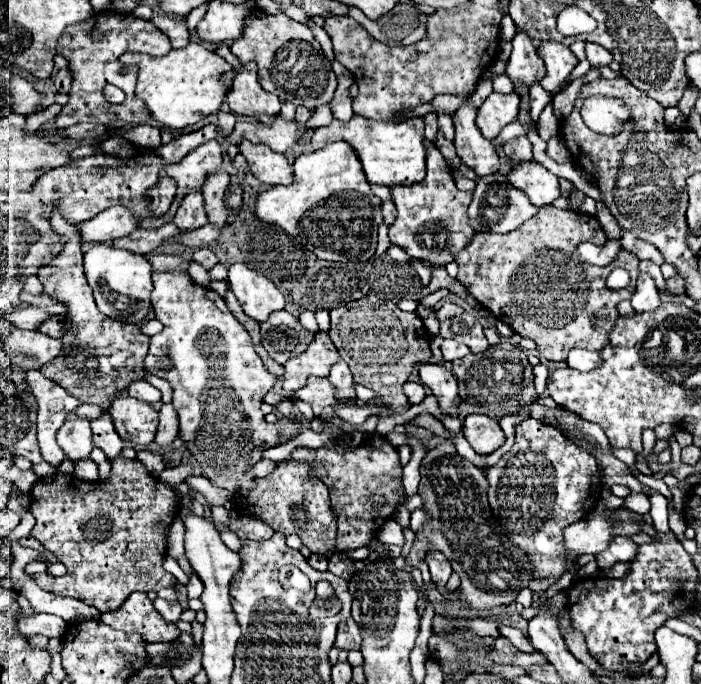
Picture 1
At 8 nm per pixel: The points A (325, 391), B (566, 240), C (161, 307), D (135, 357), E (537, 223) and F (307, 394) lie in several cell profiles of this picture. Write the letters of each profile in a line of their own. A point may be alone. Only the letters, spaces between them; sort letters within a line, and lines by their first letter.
A F
B E
C
D

